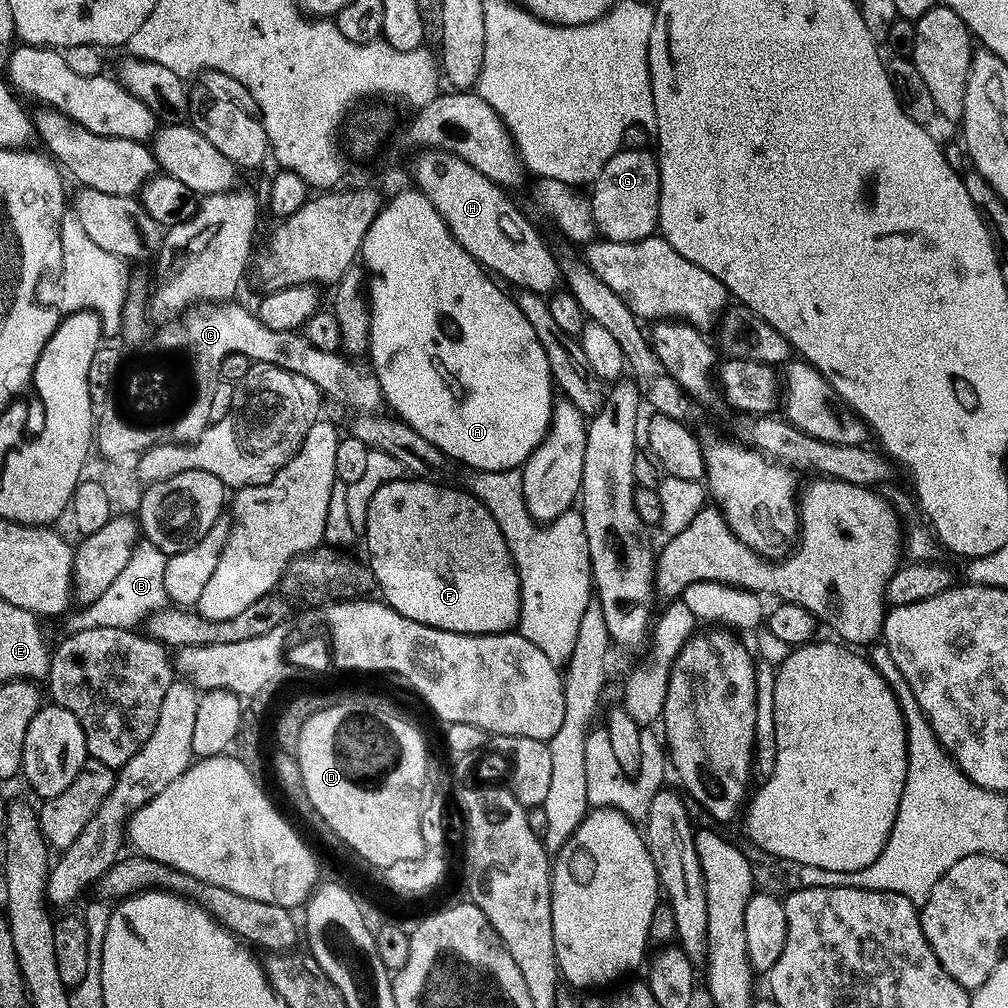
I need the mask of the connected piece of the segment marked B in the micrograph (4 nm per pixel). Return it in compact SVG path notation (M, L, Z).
M141 539L124 566L124 570L110 583L110 588L100 595L95 603L87 604L76 612L73 611L64 619L64 632L72 635L79 630L96 628L131 628L135 629L143 623L153 612L160 611L169 603L165 588L165 562L167 556L158 550L153 543Z

